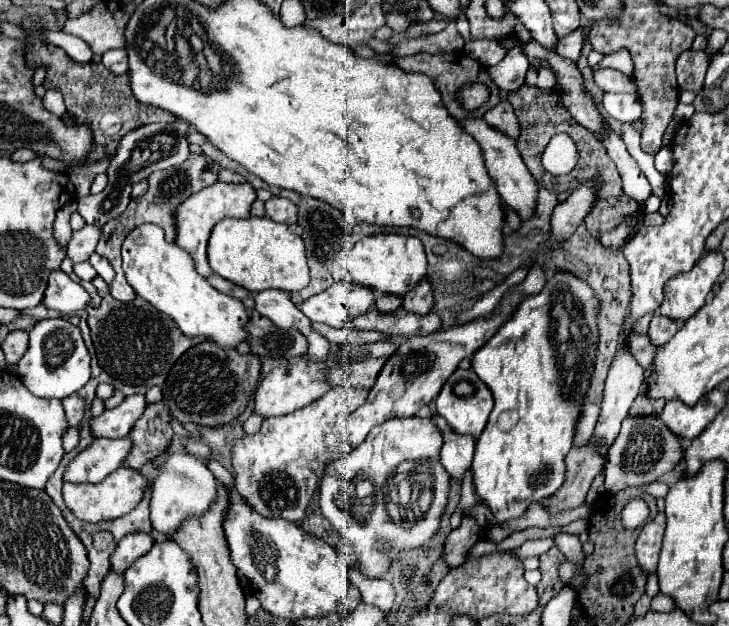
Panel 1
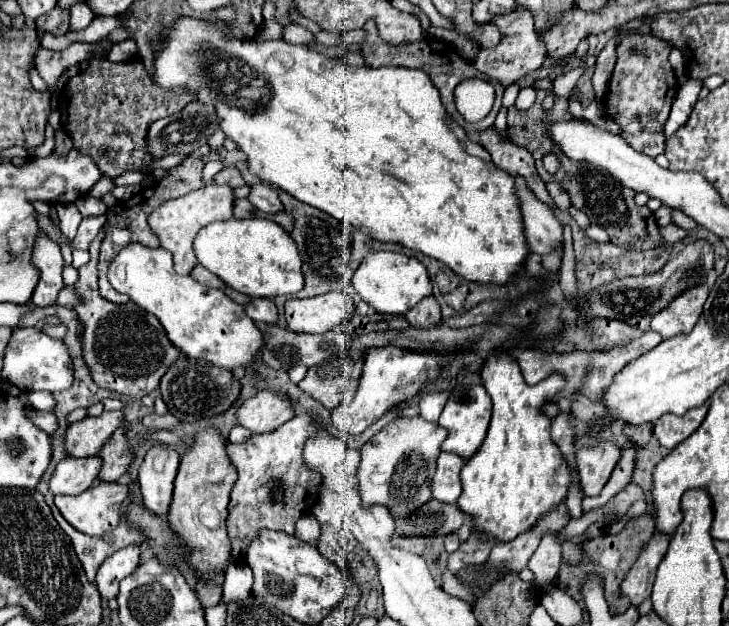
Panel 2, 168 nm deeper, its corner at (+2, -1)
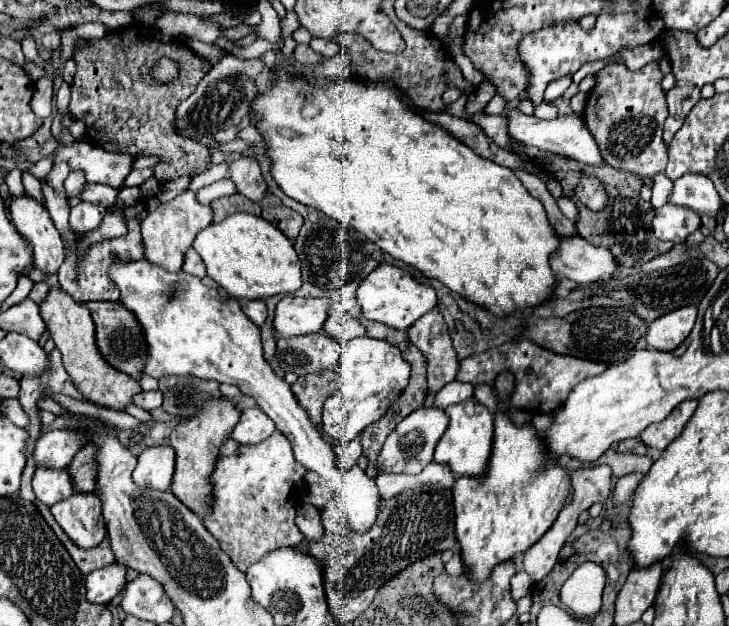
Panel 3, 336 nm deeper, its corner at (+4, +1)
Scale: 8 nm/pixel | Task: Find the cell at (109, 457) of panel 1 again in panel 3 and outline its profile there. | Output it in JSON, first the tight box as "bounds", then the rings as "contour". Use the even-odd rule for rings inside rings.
{"bounds":[32,469,72,507],"contour":[[[36,469],[32,477],[32,489],[38,501],[52,507],[56,501],[62,501],[70,497],[72,491],[72,479],[68,479],[68,471],[46,471]]]}

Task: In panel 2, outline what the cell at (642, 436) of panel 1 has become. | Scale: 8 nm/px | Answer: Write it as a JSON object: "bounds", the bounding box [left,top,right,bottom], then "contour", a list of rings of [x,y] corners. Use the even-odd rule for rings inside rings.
{"bounds":[582,441,638,513],"contour":[[[628,441],[626,447],[622,449],[622,457],[620,457],[618,465],[614,467],[612,477],[610,477],[610,481],[606,483],[606,487],[602,489],[602,493],[600,493],[598,497],[584,497],[584,501],[582,501],[584,513],[589,512],[590,509],[596,509],[596,507],[606,505],[618,491],[622,491],[626,485],[632,483],[634,463],[636,463],[636,451],[638,451],[638,447],[632,445],[632,441]]]}

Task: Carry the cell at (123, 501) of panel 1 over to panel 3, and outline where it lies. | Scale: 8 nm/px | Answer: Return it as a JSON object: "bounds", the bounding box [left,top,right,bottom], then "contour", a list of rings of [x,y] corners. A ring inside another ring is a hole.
{"bounds":[50,493,106,549],"contour":[[[74,493],[68,499],[52,505],[50,511],[70,541],[82,549],[92,549],[106,537],[104,521],[100,519],[100,499],[96,499],[94,493]]]}

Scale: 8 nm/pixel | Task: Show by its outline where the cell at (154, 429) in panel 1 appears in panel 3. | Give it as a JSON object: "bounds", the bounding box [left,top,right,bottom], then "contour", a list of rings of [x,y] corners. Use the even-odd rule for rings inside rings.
{"bounds":[66,445,96,493],"contour":[[[86,445],[74,455],[70,465],[66,467],[66,471],[72,477],[76,493],[92,493],[96,489],[96,463],[92,459],[94,453],[96,447]]]}

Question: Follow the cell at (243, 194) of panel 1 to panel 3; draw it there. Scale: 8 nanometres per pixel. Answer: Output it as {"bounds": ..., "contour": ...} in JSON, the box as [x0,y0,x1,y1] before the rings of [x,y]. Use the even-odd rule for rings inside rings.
{"bounds":[142,191,212,273],"contour":[[[184,191],[168,203],[158,205],[144,221],[142,221],[142,243],[144,243],[144,259],[160,265],[166,271],[178,273],[182,269],[184,251],[192,245],[196,233],[212,223],[210,205],[200,205],[196,201],[194,191]]]}

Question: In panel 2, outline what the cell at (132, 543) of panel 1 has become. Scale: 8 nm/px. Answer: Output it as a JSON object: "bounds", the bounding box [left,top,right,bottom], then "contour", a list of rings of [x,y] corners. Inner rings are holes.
{"bounds":[96,545,140,599],"contour":[[[128,545],[110,555],[98,569],[96,587],[104,599],[112,599],[118,595],[118,583],[130,575],[140,565],[140,547]]]}

